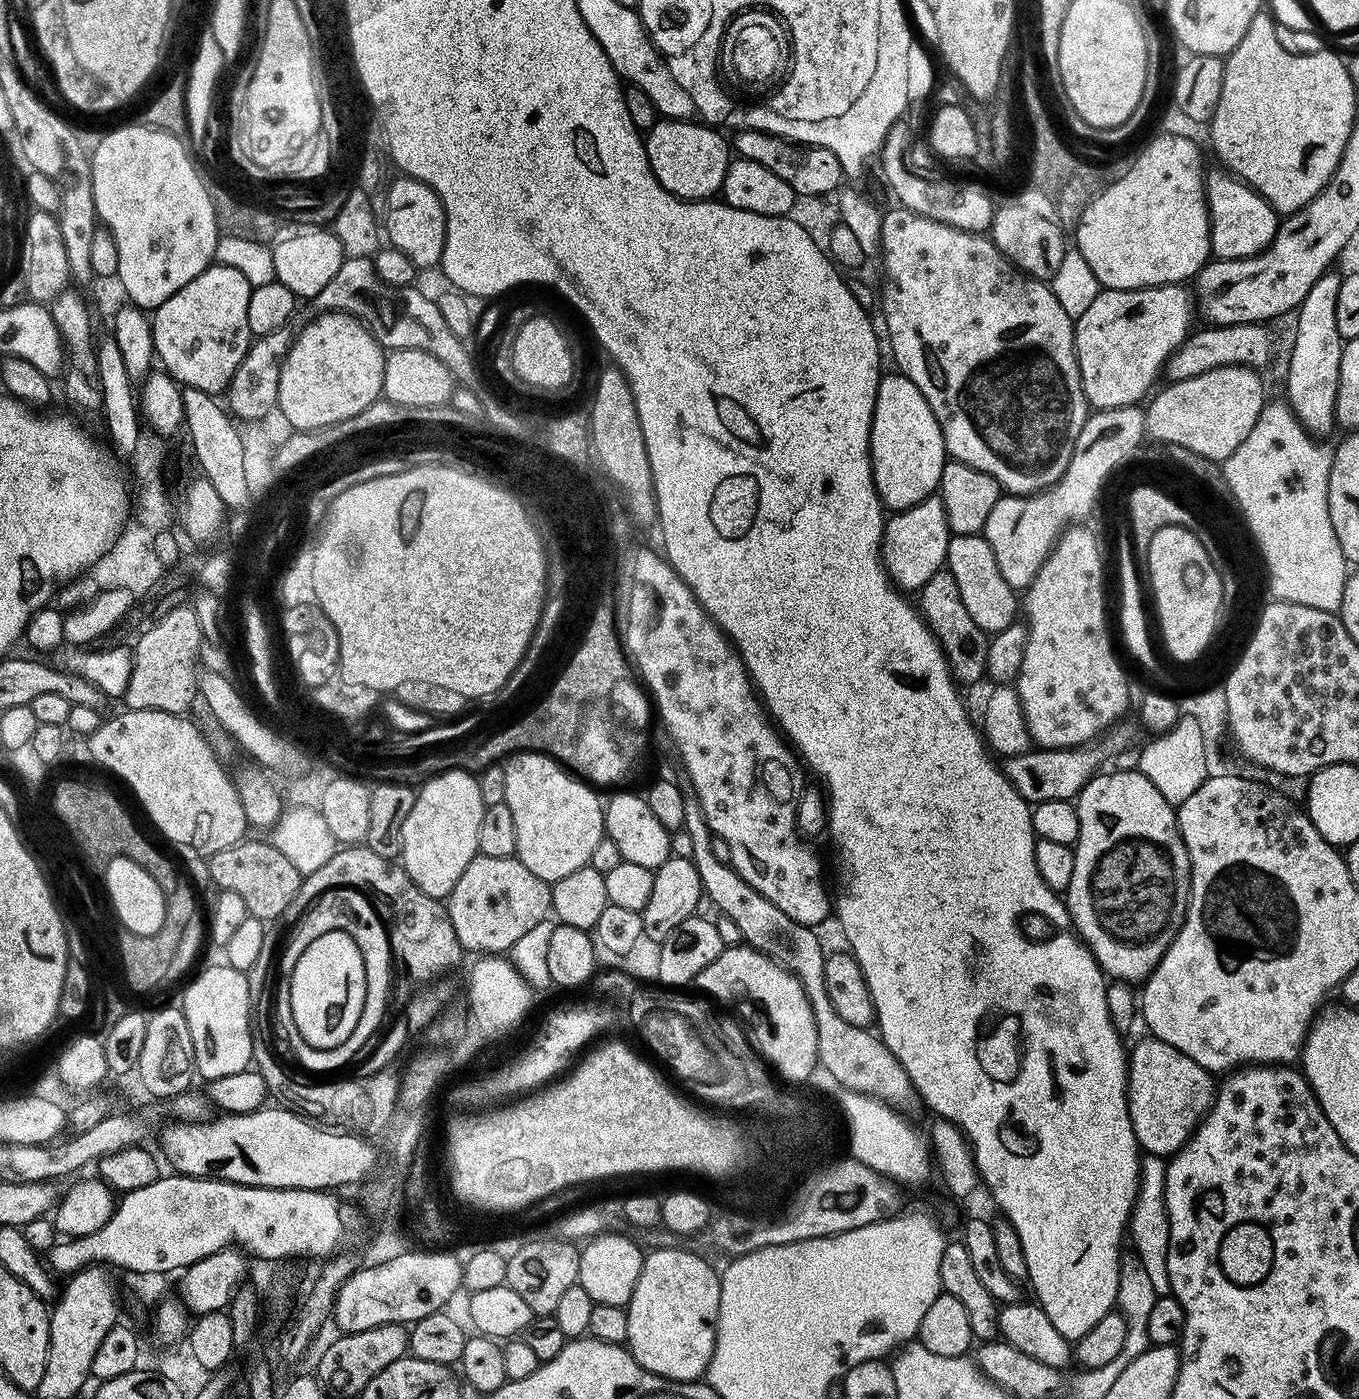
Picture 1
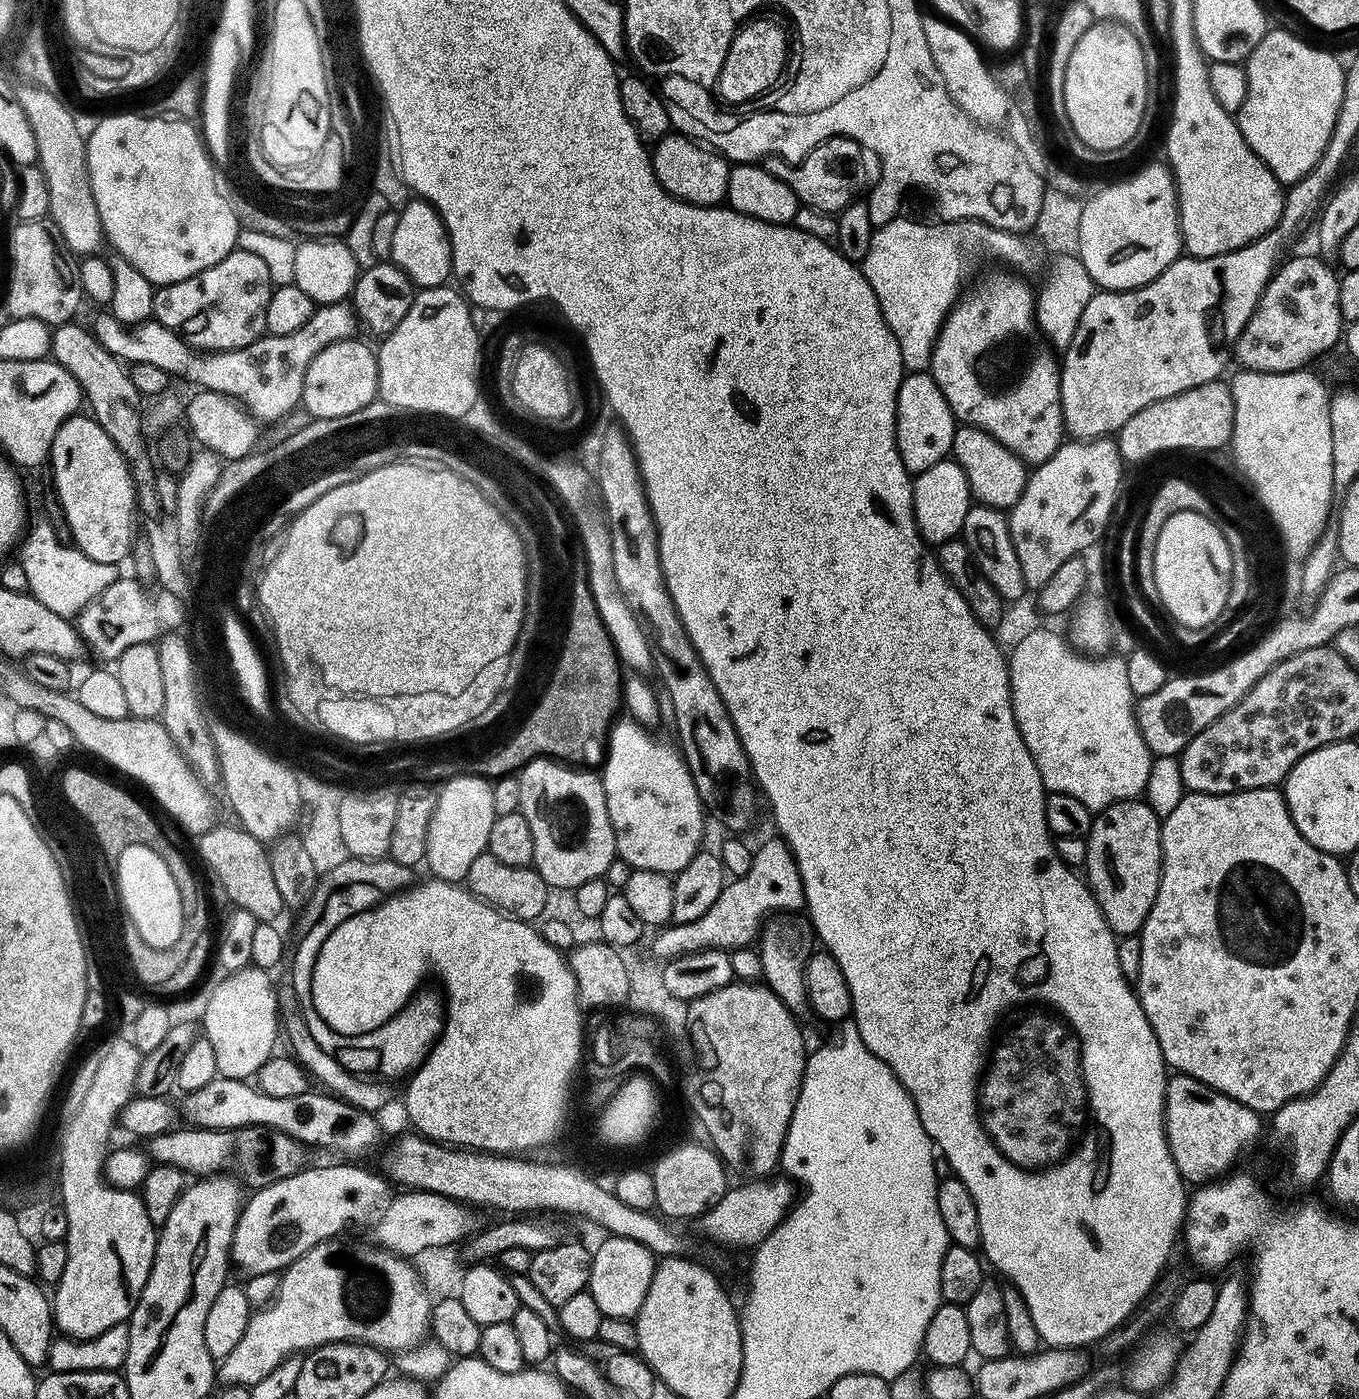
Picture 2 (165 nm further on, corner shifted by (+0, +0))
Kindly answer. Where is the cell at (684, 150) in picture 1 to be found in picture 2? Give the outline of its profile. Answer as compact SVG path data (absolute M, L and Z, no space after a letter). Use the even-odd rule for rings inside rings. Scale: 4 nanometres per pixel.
M669 134L655 144L650 155L658 182L674 199L703 208L714 208L725 203L730 164L719 152L688 136Z

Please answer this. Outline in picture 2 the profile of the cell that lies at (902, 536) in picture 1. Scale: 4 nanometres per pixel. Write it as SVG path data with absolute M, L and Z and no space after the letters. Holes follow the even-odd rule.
M951 458L934 462L930 470L915 473L912 481L912 501L920 537L929 546L939 546L947 540L957 539L964 531L966 514L974 503L970 482L966 482L962 466L958 466L958 462Z

